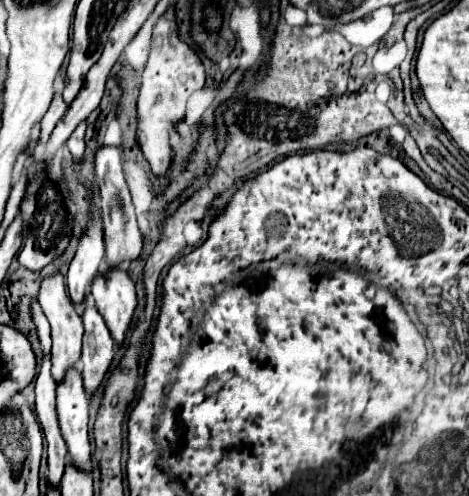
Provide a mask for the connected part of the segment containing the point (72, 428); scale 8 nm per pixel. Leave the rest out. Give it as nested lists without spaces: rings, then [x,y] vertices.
[[[72,366],[68,374],[64,374],[64,382],[56,386],[56,406],[58,420],[64,442],[70,452],[70,460],[74,466],[90,472],[90,438],[88,438],[88,394],[82,386],[80,366]]]

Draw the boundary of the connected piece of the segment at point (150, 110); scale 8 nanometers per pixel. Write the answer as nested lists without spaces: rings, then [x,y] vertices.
[[[164,12],[154,28],[152,28],[152,50],[150,58],[142,76],[142,88],[138,96],[138,144],[150,162],[152,174],[164,176],[166,170],[170,168],[170,138],[168,138],[168,128],[172,126],[174,120],[180,120],[186,110],[186,100],[192,92],[204,88],[204,66],[198,56],[198,52],[180,40],[178,36],[178,24],[176,18],[168,18],[168,12]]]

